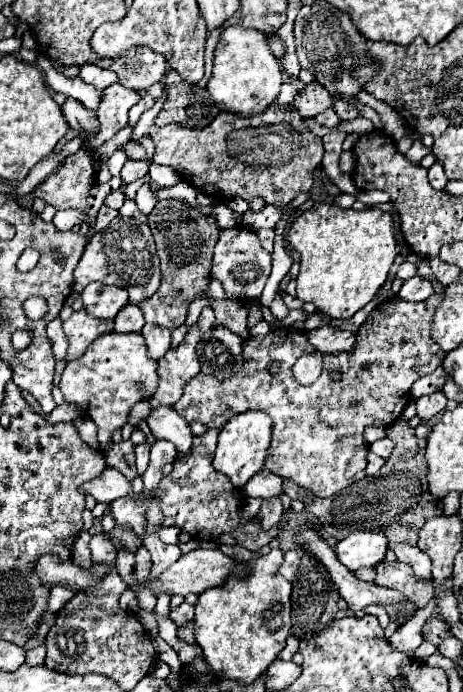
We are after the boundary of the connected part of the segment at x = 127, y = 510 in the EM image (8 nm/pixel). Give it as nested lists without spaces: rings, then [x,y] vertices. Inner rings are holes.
[[[134,494],[134,496],[123,497],[108,504],[108,510],[118,526],[129,526],[138,537],[146,533],[146,519],[144,500],[146,494]]]

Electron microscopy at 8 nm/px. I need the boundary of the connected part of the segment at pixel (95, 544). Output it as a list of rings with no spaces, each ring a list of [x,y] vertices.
[[[104,534],[92,536],[90,550],[92,550],[92,560],[106,560],[106,562],[116,560],[116,548],[110,544],[110,540]]]

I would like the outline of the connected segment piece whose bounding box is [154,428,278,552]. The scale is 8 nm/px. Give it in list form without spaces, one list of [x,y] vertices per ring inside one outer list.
[[[208,428],[202,440],[196,438],[194,454],[176,458],[174,470],[162,478],[162,484],[158,484],[158,490],[154,495],[160,499],[160,510],[164,514],[161,526],[178,526],[180,530],[188,532],[196,540],[212,540],[222,534],[232,534],[240,546],[258,552],[272,538],[278,536],[278,526],[274,526],[270,532],[264,532],[258,522],[250,520],[244,524],[240,520],[240,508],[242,508],[240,492],[232,486],[228,476],[218,472],[212,466],[218,432],[220,432],[218,428],[216,430]]]

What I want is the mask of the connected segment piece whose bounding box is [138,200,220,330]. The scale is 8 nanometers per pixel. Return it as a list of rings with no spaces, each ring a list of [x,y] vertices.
[[[160,200],[148,216],[148,226],[156,242],[156,252],[160,256],[162,284],[152,298],[142,300],[138,306],[144,312],[146,322],[174,330],[176,326],[184,324],[188,304],[206,288],[206,280],[210,278],[212,252],[220,228],[198,208],[192,208],[180,200]]]

